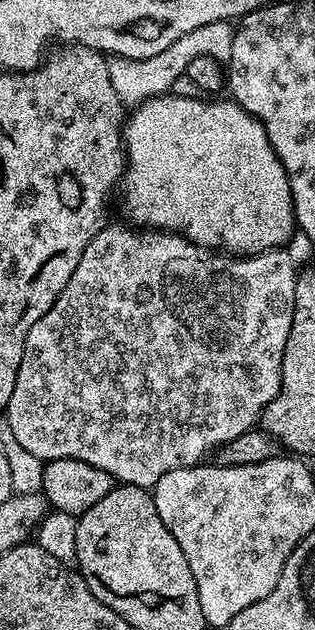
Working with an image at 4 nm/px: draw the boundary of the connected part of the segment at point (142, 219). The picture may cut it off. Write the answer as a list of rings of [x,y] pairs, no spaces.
[[[178,93],[161,94],[159,98],[149,98],[146,102],[141,102],[139,106],[133,107],[134,114],[125,119],[124,122],[124,149],[126,151],[126,168],[124,171],[124,190],[126,186],[126,214],[131,223],[135,227],[145,228],[148,230],[164,230],[168,234],[178,234],[182,238],[188,238],[195,242],[197,246],[205,246],[208,250],[217,250],[221,253],[231,256],[249,256],[251,254],[262,254],[266,250],[277,250],[287,245],[286,241],[290,238],[290,233],[295,233],[296,223],[294,221],[294,205],[292,204],[292,196],[290,195],[290,185],[288,184],[288,176],[284,172],[284,168],[280,164],[280,160],[276,156],[276,152],[272,148],[272,144],[268,140],[268,136],[264,132],[264,128],[258,123],[258,119],[254,118],[248,112],[244,112],[244,108],[240,108],[238,103],[233,100],[225,100],[226,102],[214,102],[218,100],[207,100],[205,97],[189,98],[186,95]]]

